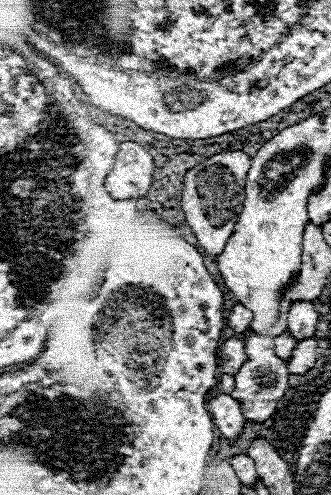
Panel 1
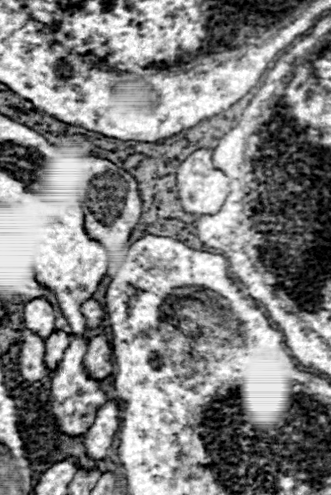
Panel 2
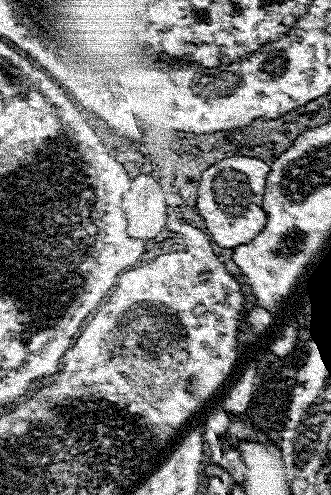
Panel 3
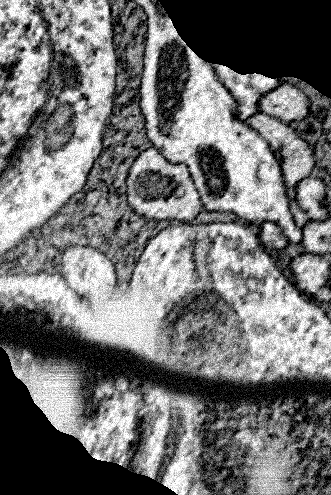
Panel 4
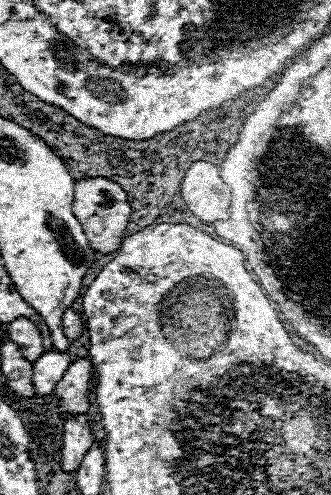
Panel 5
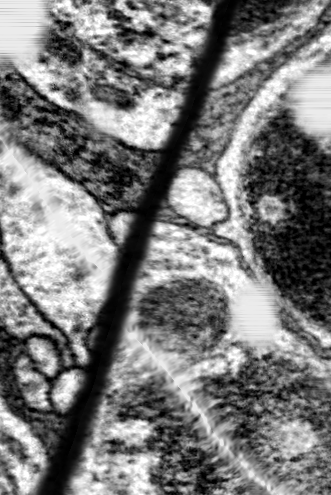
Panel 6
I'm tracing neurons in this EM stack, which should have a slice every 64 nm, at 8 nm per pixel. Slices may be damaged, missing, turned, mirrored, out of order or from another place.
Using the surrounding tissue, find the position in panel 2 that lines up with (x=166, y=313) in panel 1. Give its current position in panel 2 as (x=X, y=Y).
(x=165, y=311)

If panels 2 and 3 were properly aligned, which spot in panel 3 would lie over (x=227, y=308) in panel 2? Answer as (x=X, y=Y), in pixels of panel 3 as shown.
(x=118, y=325)

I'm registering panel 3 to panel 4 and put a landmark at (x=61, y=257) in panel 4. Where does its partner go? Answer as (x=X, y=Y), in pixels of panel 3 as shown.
(x=140, y=179)

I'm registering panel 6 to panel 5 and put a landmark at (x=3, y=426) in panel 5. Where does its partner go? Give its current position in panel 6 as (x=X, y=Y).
(x=21, y=435)

